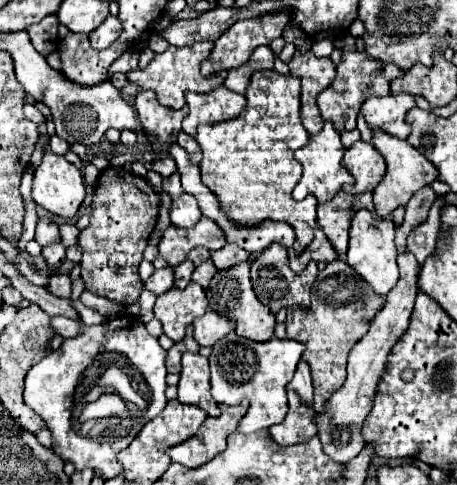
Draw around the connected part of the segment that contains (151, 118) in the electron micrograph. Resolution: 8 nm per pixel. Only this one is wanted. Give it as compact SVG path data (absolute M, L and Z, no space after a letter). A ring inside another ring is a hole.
M145 90L135 96L135 110L143 124L143 130L150 136L155 136L165 150L177 142L183 118L187 116L187 106L171 110L159 104L153 90Z

